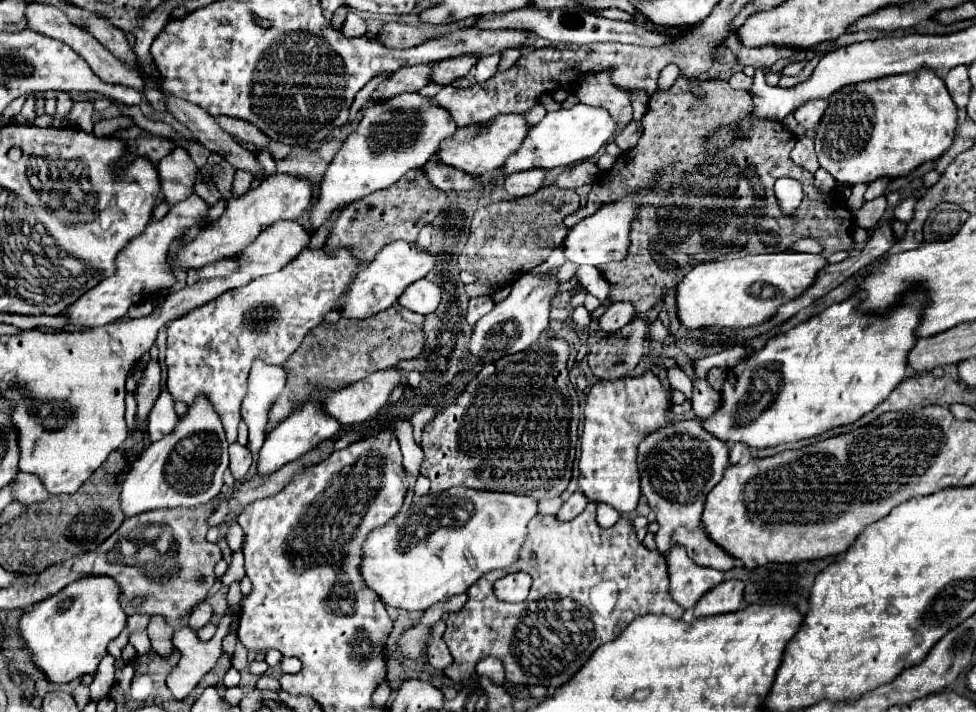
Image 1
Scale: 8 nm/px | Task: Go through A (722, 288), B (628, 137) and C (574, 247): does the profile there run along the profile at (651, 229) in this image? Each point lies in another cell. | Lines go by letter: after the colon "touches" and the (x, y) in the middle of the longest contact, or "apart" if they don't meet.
A: touches (730, 256)
B: touches (638, 139)
C: touches (629, 230)

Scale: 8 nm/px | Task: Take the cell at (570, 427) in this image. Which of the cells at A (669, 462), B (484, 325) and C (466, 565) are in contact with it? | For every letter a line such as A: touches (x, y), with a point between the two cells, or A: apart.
A: apart
B: touches (515, 352)
C: touches (486, 490)

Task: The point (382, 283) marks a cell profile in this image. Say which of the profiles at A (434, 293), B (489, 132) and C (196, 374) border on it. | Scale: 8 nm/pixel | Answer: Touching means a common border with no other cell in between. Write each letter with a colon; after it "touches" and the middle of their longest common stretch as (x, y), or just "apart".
A: touches (408, 287)
B: apart
C: touches (348, 286)

